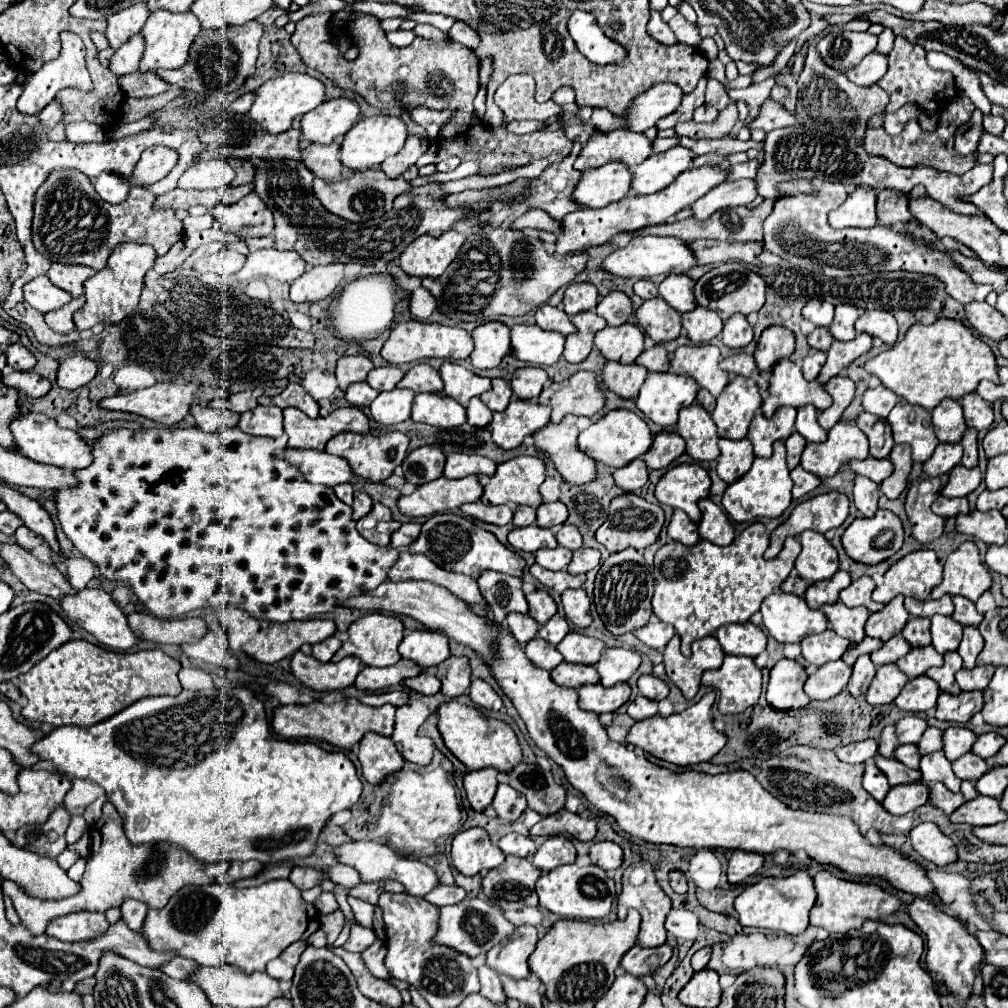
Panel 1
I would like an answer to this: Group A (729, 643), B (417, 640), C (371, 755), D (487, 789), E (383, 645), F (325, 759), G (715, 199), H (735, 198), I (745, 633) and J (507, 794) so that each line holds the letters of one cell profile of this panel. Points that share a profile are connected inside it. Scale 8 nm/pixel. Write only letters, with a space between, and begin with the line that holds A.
A I
B
C
D
E
F
G H
J

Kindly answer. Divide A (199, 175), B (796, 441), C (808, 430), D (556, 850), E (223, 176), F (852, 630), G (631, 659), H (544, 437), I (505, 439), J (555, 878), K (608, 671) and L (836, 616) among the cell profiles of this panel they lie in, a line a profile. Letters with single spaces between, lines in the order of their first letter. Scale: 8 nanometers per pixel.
A E
B
C
D
F L
G K
H
I
J

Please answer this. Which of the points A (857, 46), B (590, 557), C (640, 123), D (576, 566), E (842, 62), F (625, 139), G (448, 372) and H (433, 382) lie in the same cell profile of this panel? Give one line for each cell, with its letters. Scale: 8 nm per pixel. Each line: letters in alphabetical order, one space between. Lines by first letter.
A E
B D
C
F
G
H

